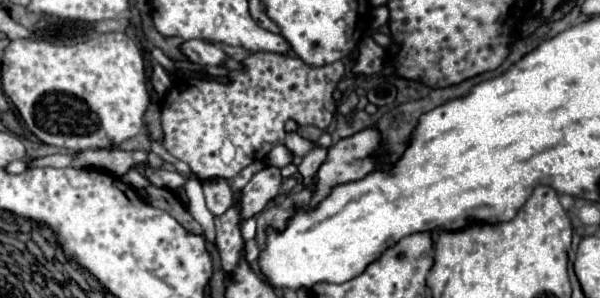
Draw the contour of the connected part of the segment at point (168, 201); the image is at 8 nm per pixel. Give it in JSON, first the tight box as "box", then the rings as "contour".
{"box":[149,184,203,234],"contour":[[[149,184],[149,196],[151,196],[151,204],[163,208],[165,212],[169,212],[183,228],[187,228],[193,234],[203,234],[201,224],[187,212],[187,208],[175,198],[175,194],[167,188],[157,188],[153,184]]]}

